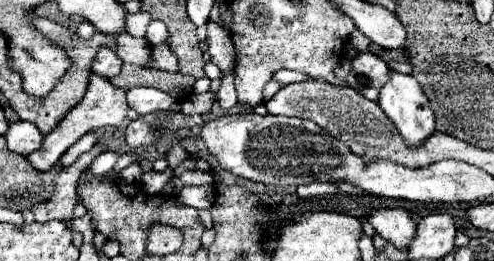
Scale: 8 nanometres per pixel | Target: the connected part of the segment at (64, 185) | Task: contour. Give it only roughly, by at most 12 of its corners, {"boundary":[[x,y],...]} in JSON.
{"boundary":[[94,145],[70,167],[58,171],[54,195],[30,203],[36,221],[72,219],[76,183],[82,171],[104,153]]}

